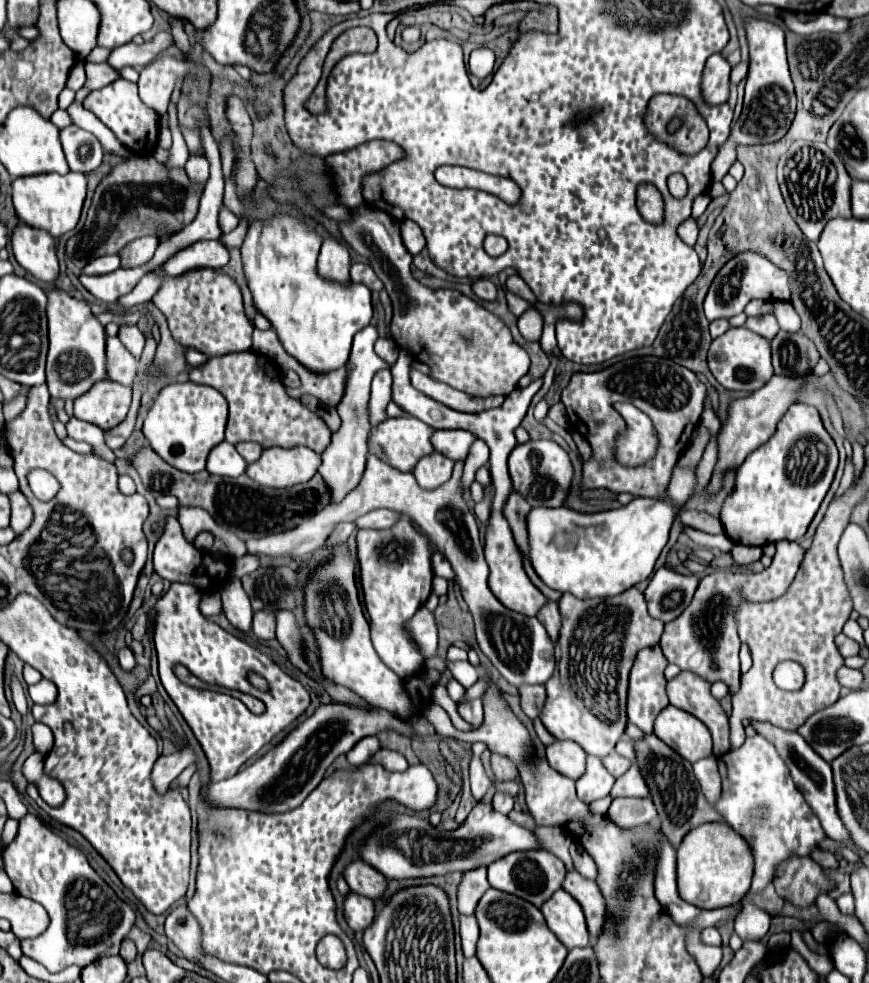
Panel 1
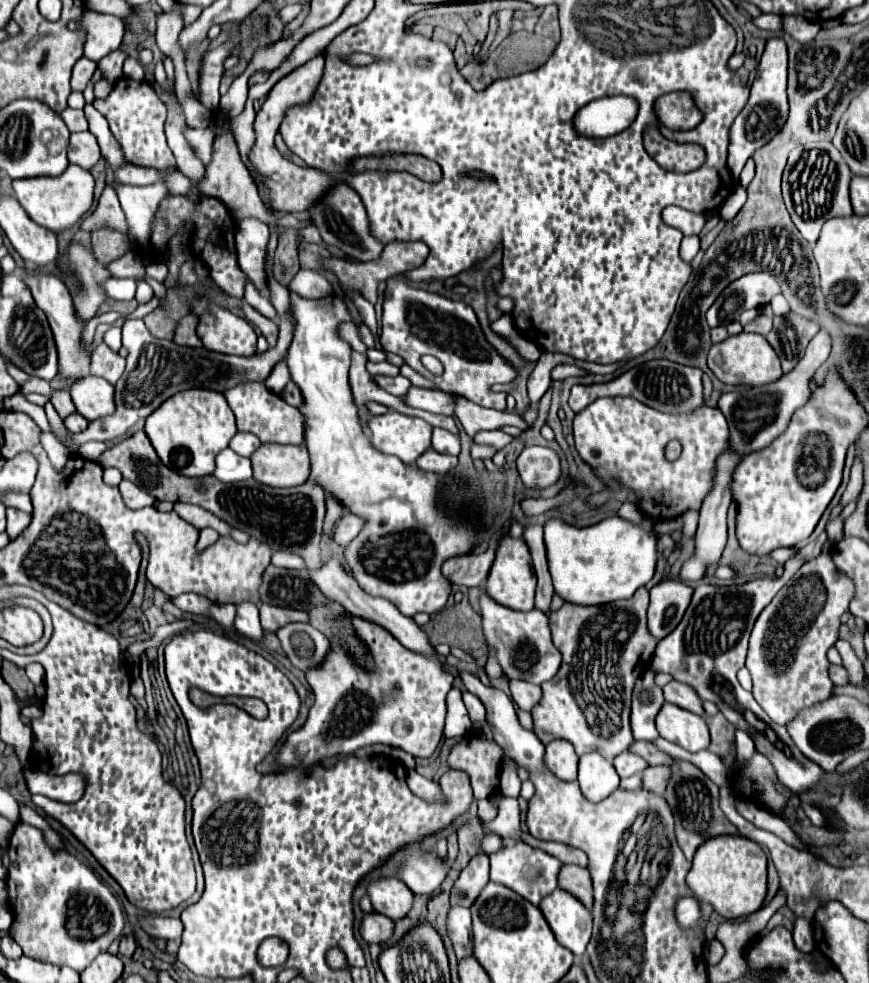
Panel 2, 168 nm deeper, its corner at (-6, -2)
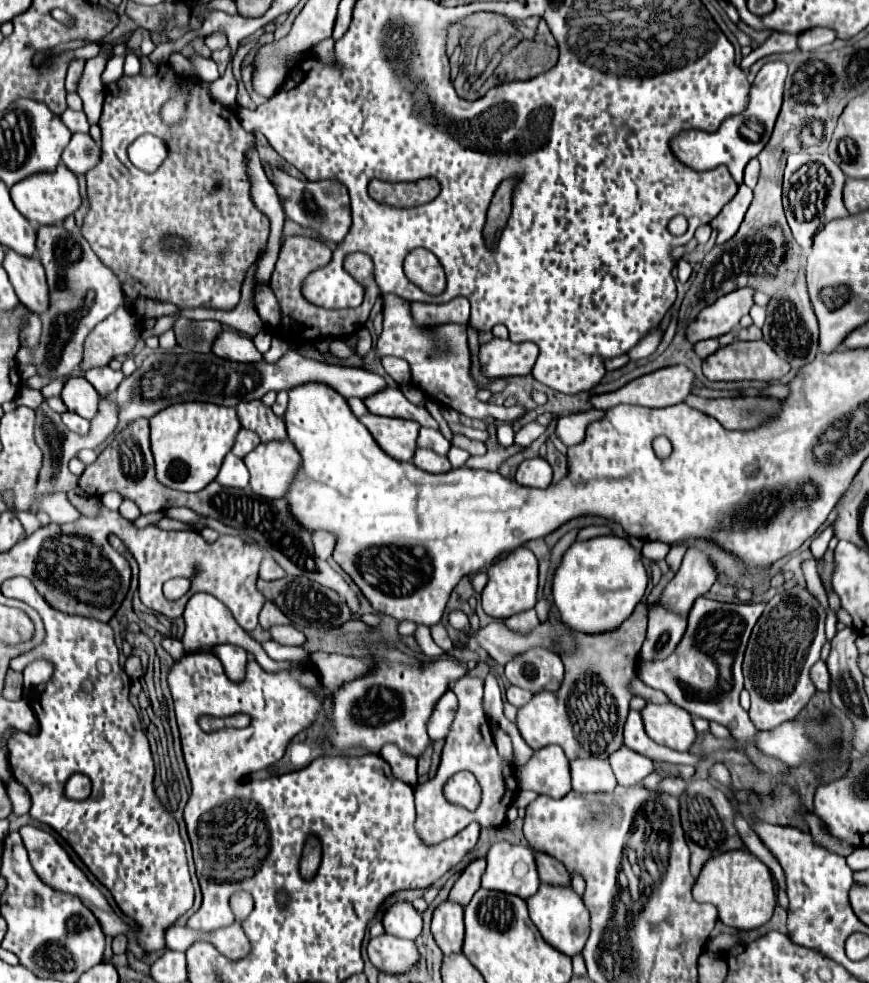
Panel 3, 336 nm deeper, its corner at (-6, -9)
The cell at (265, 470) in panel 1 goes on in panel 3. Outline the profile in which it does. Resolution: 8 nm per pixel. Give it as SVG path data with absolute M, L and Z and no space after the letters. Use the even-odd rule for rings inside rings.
M291 441L261 443L255 451L245 455L243 461L251 473L251 489L271 499L279 499L287 493L303 465Z

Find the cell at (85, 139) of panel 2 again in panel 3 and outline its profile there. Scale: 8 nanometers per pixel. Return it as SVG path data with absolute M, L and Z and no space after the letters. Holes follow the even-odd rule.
M75 133L71 137L67 149L63 151L63 163L75 175L83 175L89 169L93 169L93 165L97 165L99 159L101 159L99 147L91 139L91 135L85 135L85 133Z

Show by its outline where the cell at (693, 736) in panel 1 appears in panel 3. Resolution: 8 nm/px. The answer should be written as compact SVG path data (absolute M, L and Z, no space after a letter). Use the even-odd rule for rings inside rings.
M647 703L641 713L643 713L643 723L645 723L645 729L647 729L647 735L651 735L653 741L657 741L661 745L667 745L667 747L671 747L675 751L689 751L691 745L695 743L697 731L693 727L691 715L685 709L681 709L677 705L655 705L655 703Z

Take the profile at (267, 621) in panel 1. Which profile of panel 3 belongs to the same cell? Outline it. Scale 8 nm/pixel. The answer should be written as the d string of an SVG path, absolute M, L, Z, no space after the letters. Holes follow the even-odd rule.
M267 601L265 607L263 607L261 613L259 613L259 625L261 625L265 631L269 631L273 625L291 625L291 619L285 617L271 601Z

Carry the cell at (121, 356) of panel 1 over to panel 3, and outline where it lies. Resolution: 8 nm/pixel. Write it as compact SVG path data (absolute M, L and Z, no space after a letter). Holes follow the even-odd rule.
M109 365L93 367L93 369L85 371L85 379L99 391L101 397L105 397L117 389L117 385L123 379L123 371L113 371Z

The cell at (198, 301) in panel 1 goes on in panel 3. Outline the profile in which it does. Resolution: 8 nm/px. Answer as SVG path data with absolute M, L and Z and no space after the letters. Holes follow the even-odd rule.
M225 327L215 339L213 353L217 357L231 359L231 361L261 361L263 359L263 355L255 349L253 341L247 335L229 327Z

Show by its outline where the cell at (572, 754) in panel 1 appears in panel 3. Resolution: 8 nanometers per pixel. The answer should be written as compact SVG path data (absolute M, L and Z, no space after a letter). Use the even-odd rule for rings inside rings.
M549 745L533 753L533 757L515 771L519 789L531 789L539 795L561 799L571 791L569 759L559 745Z

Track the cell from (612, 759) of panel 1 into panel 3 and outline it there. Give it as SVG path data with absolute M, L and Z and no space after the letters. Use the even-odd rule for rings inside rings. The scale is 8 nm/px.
M629 747L619 749L619 753L613 753L609 757L609 763L613 767L613 773L617 777L619 785L637 785L643 777L655 771L653 761L649 757L643 757L641 753L631 751Z

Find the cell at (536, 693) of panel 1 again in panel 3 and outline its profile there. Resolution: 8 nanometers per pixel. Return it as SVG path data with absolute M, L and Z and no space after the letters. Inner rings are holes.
M509 687L507 689L507 701L515 707L527 705L531 701L531 697L533 697L533 693L527 691L527 689L521 689L521 687Z

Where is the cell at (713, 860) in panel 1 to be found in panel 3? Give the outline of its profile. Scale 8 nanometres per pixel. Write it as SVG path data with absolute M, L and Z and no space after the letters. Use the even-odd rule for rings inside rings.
M735 849L729 853L721 853L719 857L711 857L703 865L693 885L693 897L699 903L715 905L719 911L719 919L725 925L741 931L751 931L761 927L771 919L775 909L775 891L771 873L767 865L747 849Z

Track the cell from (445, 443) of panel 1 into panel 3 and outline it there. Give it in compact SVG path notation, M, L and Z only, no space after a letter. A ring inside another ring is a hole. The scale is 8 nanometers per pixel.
M421 427L421 431L419 431L417 445L423 449L431 449L437 455L447 455L451 449L451 443L443 437L443 433L439 429L425 429L425 427Z

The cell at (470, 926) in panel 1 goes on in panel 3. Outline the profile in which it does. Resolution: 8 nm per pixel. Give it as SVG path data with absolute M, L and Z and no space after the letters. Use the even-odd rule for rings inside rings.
M451 901L441 903L433 913L431 923L433 937L443 951L443 955L461 953L463 951L463 937L465 937L465 925L463 925L463 907L455 905Z

